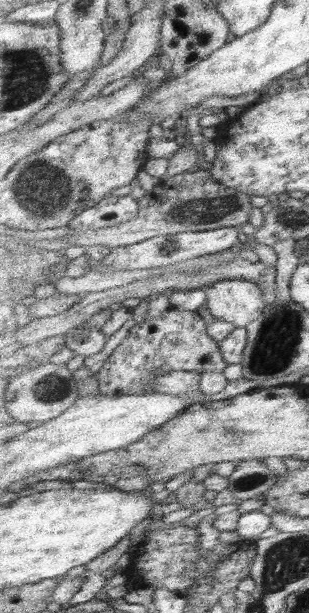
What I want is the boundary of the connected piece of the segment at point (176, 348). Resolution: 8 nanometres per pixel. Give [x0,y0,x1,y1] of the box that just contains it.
[98,309,228,395]

